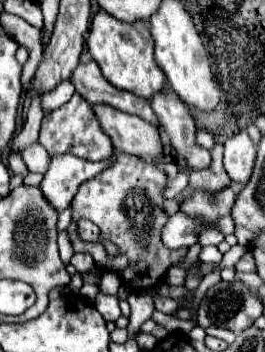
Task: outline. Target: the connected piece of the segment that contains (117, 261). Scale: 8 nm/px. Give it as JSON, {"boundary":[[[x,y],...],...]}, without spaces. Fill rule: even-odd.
{"boundary":[[[113,153],[111,161],[113,161],[111,167],[103,169],[91,181],[81,183],[79,191],[75,193],[75,197],[71,201],[73,221],[67,229],[67,233],[69,233],[69,239],[71,239],[75,251],[91,253],[99,267],[111,267],[111,269],[119,271],[121,275],[125,273],[125,269],[133,269],[139,275],[137,287],[149,289],[159,279],[163,279],[167,269],[175,267],[187,253],[187,249],[173,251],[173,249],[165,249],[165,245],[161,245],[161,229],[167,221],[167,215],[163,213],[165,199],[161,193],[167,185],[167,175],[163,171],[159,171],[155,163],[147,163],[133,155]],[[79,219],[93,221],[99,227],[101,237],[113,241],[121,253],[115,259],[109,259],[107,251],[101,243],[81,241],[77,235]]]}

